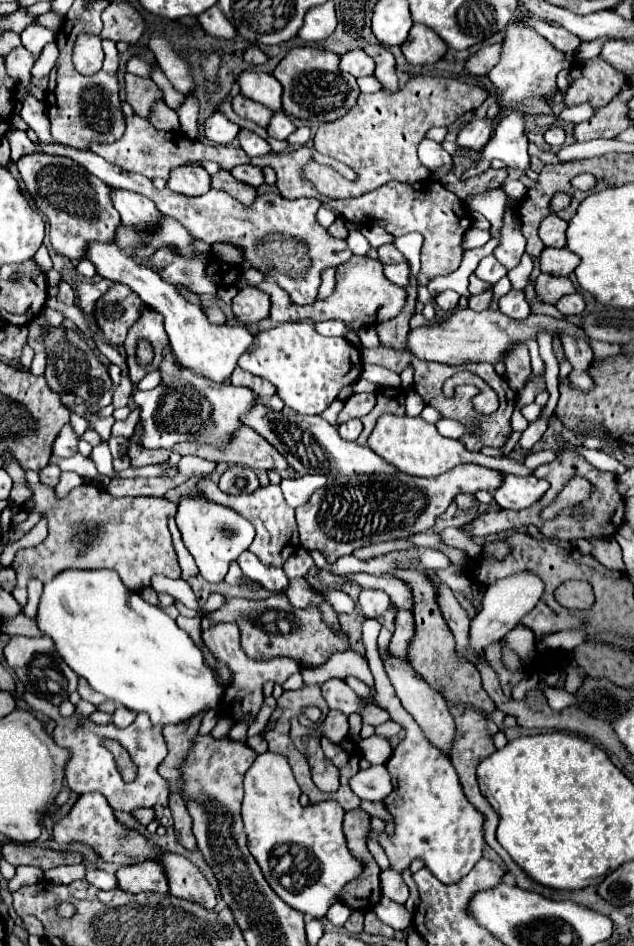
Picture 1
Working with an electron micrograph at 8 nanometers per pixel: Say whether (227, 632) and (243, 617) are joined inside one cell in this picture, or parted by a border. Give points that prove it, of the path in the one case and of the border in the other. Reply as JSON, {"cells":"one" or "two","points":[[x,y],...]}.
{"cells":"two","points":[[213,623],[234,622],[238,625],[241,633],[241,644],[248,657],[257,660],[266,660],[272,657],[289,657],[295,659],[301,668]]}

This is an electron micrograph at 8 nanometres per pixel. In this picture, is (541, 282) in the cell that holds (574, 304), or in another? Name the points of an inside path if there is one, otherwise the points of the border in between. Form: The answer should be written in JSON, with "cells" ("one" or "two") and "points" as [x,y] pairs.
{"cells":"two","points":[[556,306],[556,303],[558,303],[558,301],[562,299],[562,297],[577,292]]}

